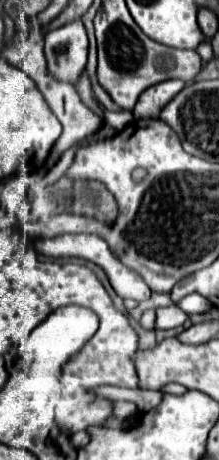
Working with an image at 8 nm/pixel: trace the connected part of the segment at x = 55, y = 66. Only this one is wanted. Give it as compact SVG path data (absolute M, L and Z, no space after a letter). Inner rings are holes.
M81 20L63 24L45 36L45 60L51 78L75 84L87 66L87 34Z

